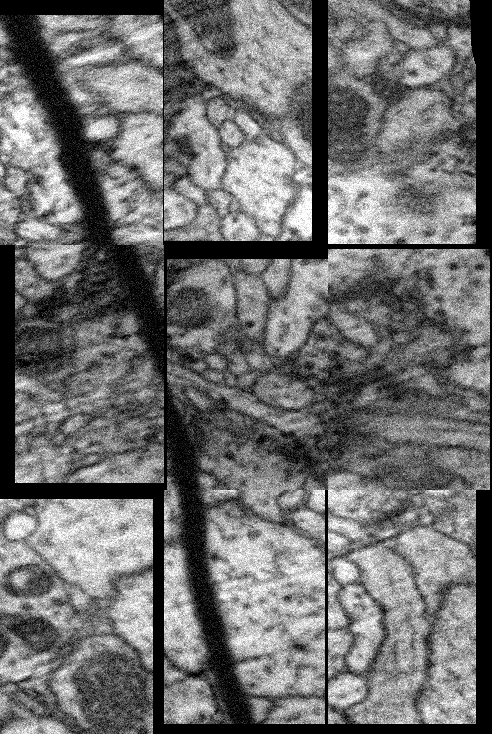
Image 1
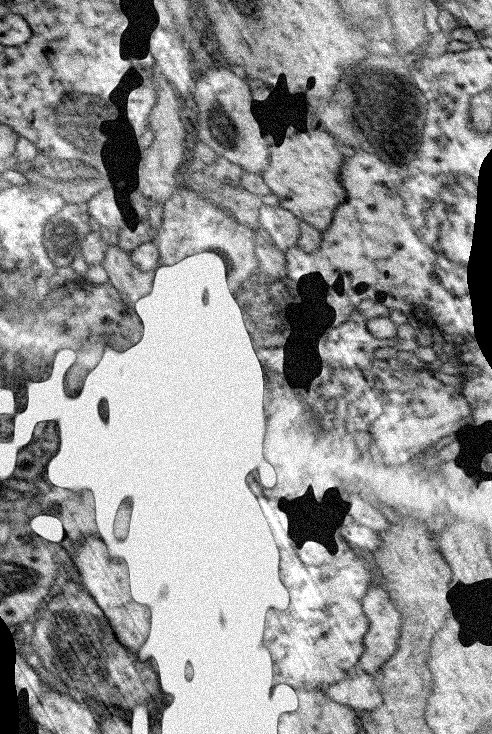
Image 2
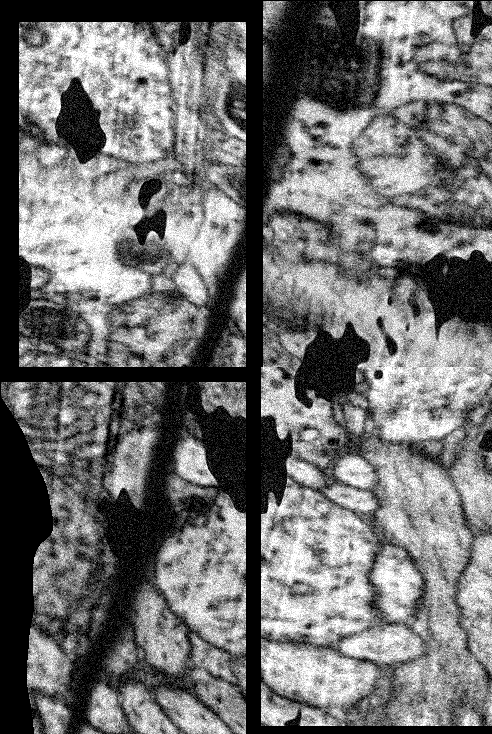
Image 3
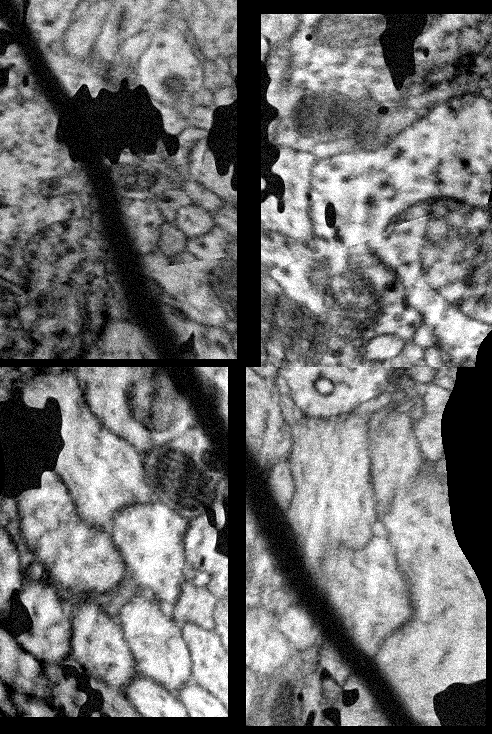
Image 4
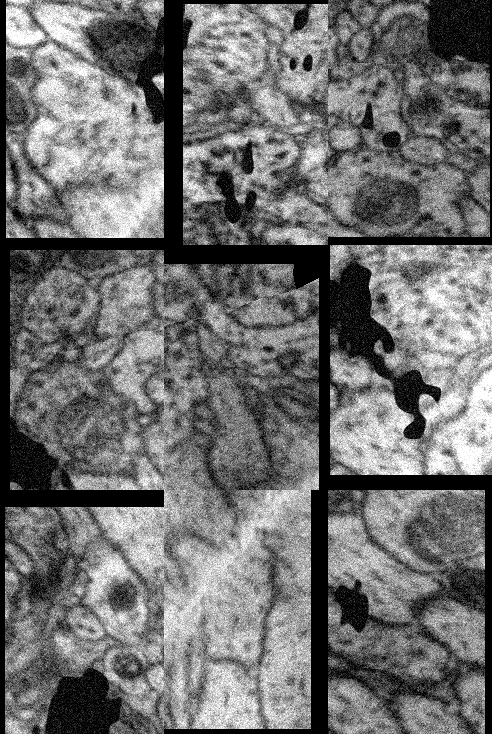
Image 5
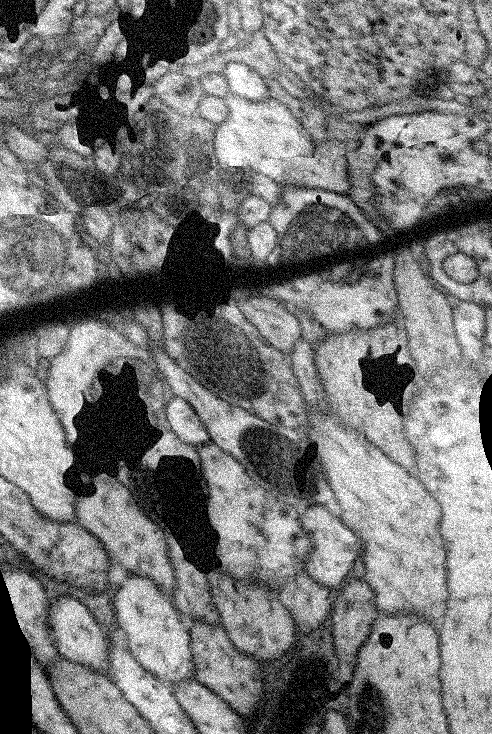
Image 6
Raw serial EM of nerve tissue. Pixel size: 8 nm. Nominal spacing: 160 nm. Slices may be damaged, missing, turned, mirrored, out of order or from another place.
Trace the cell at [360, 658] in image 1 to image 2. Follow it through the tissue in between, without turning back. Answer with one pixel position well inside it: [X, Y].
[385, 624]

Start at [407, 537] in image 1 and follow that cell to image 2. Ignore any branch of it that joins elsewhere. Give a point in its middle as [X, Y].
[467, 549]

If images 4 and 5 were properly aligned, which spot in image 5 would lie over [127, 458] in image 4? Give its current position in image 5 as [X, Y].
[427, 588]

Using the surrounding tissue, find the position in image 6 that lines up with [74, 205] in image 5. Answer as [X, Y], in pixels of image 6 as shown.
[236, 630]

